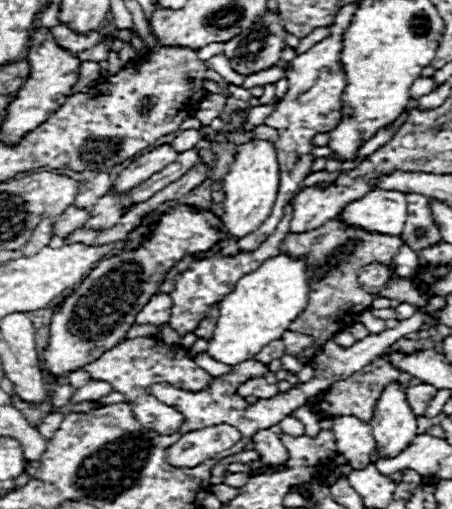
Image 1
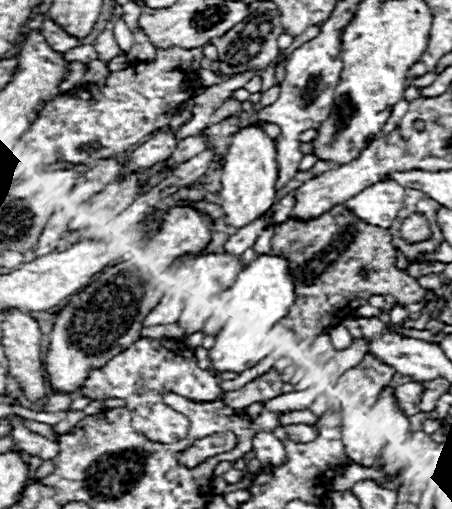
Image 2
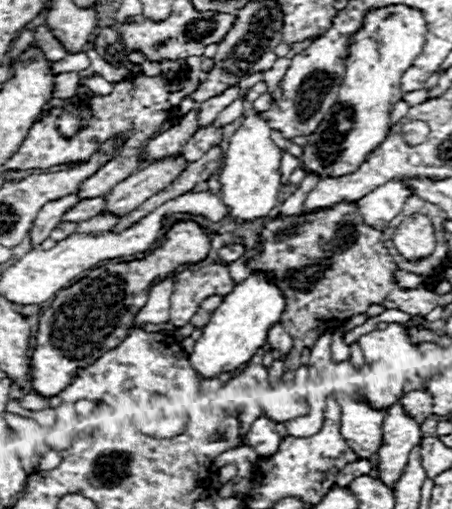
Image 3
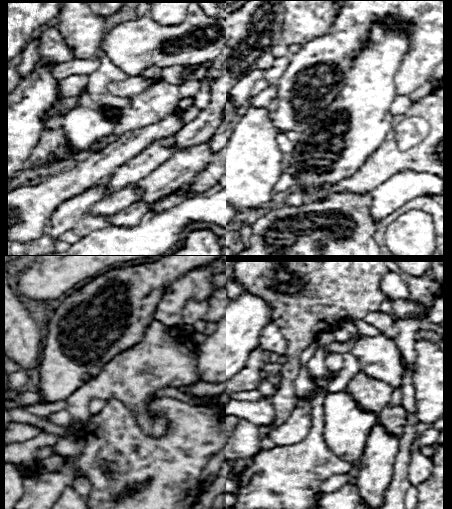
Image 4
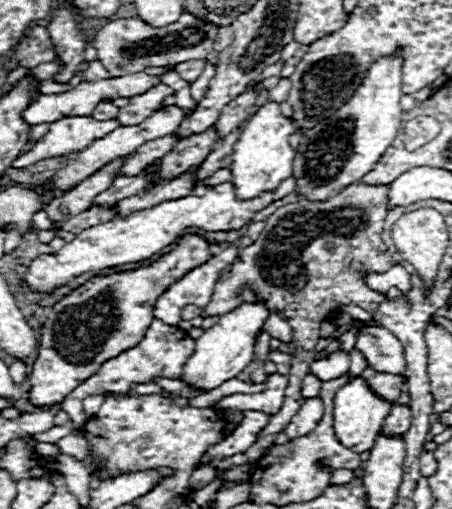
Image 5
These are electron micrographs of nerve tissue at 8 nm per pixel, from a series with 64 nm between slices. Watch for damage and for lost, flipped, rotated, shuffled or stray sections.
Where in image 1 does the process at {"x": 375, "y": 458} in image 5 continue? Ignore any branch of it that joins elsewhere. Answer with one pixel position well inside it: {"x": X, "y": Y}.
{"x": 394, "y": 425}

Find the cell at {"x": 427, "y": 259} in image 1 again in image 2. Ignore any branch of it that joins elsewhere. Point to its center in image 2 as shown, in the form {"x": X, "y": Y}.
{"x": 445, "y": 254}

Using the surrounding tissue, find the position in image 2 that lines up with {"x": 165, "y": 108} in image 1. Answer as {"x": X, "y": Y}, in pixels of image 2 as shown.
{"x": 159, "y": 103}

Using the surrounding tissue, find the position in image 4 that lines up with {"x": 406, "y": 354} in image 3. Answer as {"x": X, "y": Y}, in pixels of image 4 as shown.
{"x": 402, "y": 357}

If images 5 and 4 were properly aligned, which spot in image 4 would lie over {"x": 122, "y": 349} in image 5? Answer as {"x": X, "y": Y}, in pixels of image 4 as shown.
{"x": 127, "y": 350}

